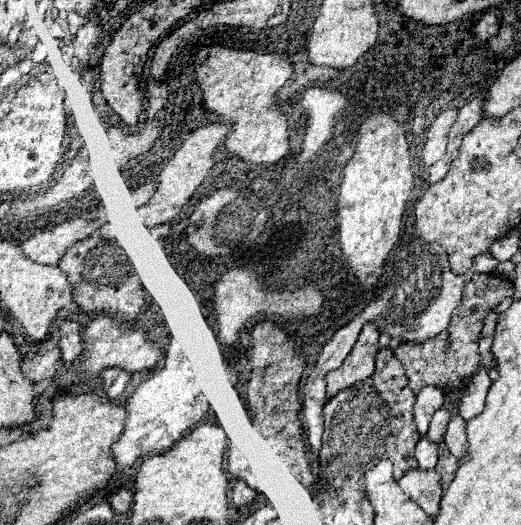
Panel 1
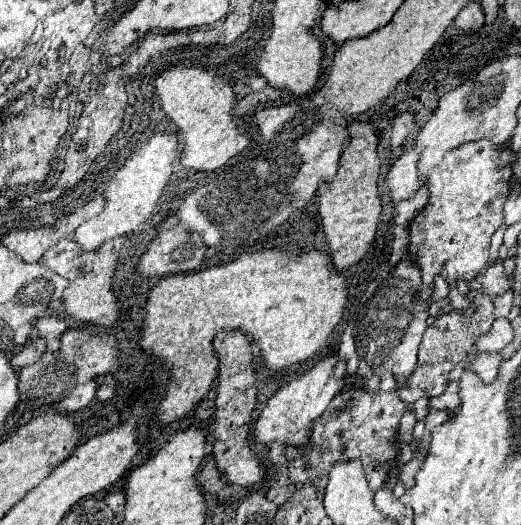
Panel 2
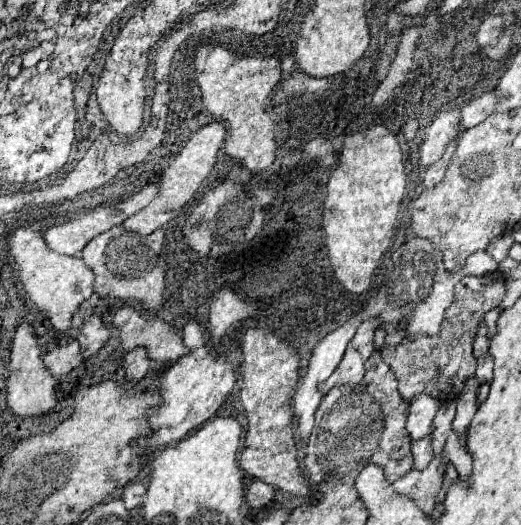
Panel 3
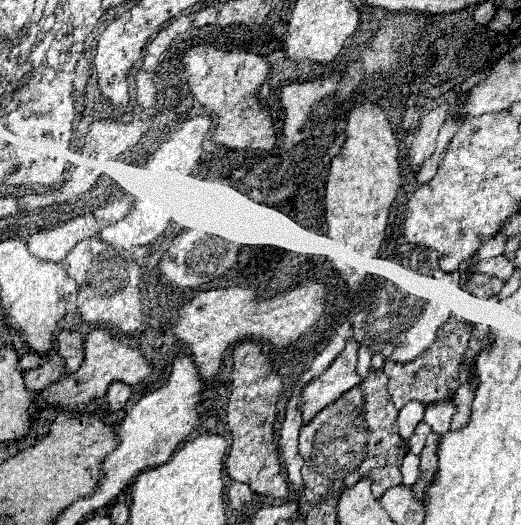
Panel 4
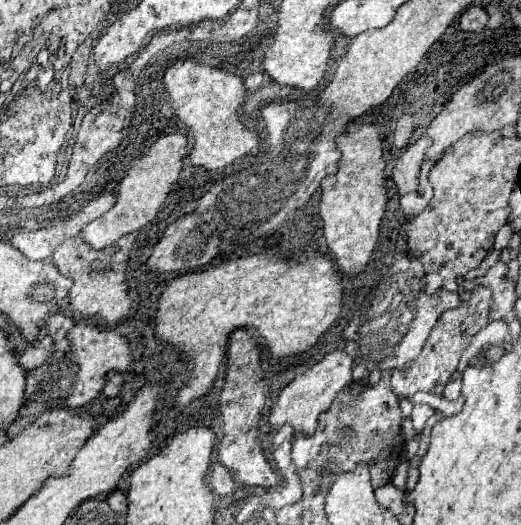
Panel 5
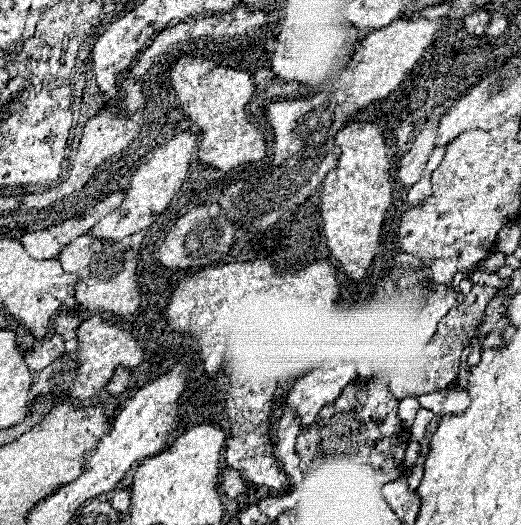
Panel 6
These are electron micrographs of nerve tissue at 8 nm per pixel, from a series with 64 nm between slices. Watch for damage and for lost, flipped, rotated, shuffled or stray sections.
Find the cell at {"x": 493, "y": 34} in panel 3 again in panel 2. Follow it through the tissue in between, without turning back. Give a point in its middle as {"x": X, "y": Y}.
{"x": 471, "y": 18}

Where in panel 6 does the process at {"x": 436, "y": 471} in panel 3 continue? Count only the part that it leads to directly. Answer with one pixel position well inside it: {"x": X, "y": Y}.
{"x": 403, "y": 501}

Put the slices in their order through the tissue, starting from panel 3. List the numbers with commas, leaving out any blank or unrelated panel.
3, 1, 4, 6, 5, 2

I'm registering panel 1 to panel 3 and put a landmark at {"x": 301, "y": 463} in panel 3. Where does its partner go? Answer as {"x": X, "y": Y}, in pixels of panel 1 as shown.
{"x": 317, "y": 455}

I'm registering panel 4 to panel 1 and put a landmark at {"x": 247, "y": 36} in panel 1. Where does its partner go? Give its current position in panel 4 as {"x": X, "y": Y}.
{"x": 237, "y": 32}

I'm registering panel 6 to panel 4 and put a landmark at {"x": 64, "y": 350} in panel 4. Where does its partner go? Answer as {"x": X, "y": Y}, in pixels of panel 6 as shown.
{"x": 70, "y": 333}

